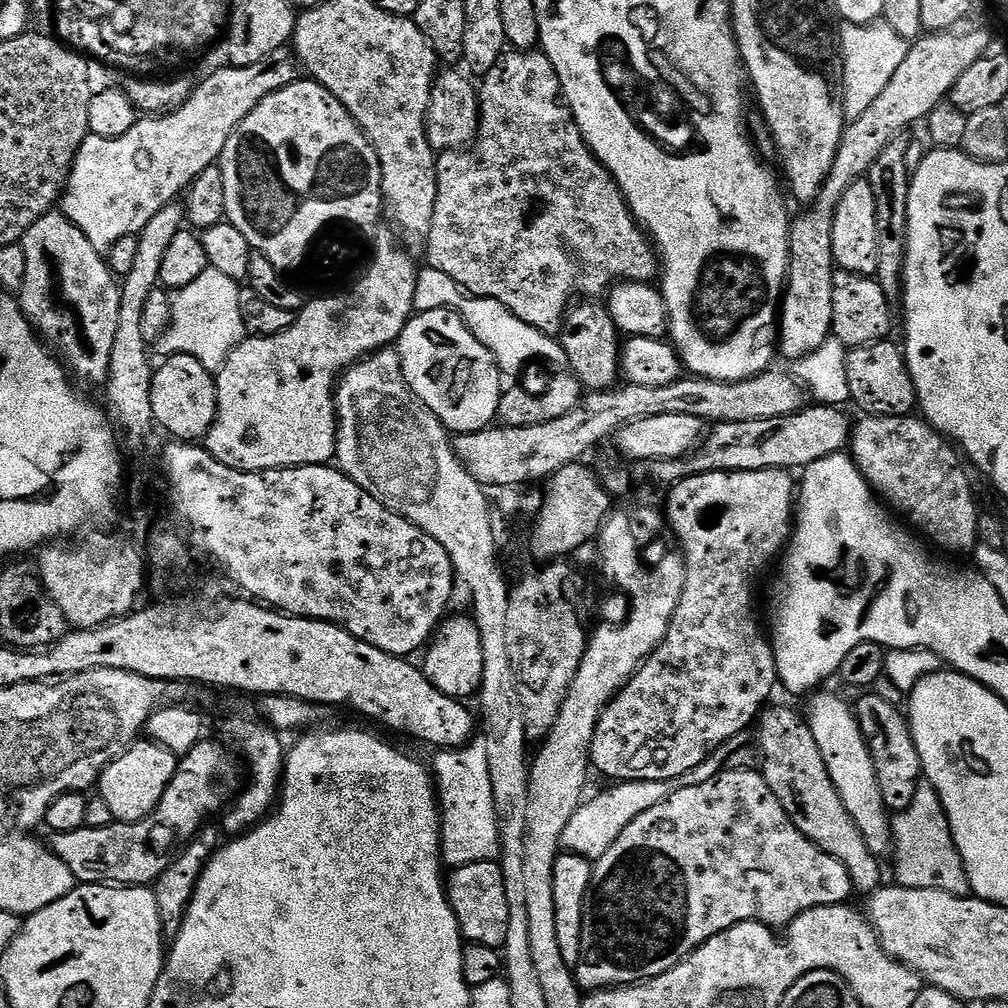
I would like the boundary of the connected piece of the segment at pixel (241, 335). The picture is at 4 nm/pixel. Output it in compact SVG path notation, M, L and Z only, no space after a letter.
M208 268L200 277L194 278L190 286L175 289L171 297L172 323L158 341L158 348L164 351L165 357L174 354L190 354L214 374L228 360L228 355L237 344L246 339L242 310L238 306L238 294L241 285L235 280L226 278L218 270Z

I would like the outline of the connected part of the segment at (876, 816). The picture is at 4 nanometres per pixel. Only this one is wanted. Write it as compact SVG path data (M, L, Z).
M820 690L811 697L806 711L808 729L814 734L814 742L818 742L818 750L822 750L822 762L826 762L826 770L838 790L838 798L842 798L842 806L846 806L846 814L854 818L854 826L866 838L866 846L870 854L878 858L893 851L892 822L890 809L884 800L884 792L876 781L874 758L868 749L866 738L858 726L853 705L847 704L840 696L832 692Z

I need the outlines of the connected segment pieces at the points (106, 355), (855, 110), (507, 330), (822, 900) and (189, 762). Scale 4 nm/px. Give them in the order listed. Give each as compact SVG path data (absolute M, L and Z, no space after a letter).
M60 210L47 212L45 216L38 218L38 222L34 222L30 230L26 230L22 243L26 254L26 282L22 282L18 299L24 317L32 325L36 335L55 349L69 373L81 385L103 385L108 379L114 333L118 331L121 290L117 277L108 269L107 259L98 250L94 250L94 246L90 246L86 234L82 234L82 230L78 230L74 222L67 220Z
M885 22L870 24L845 23L838 32L838 43L842 53L842 95L844 98L844 119L851 122L862 118L874 98L886 90L886 82L894 78L894 70L902 66L910 44Z
M427 266L421 267L416 274L414 309L416 312L429 312L439 308L449 308L451 312L457 312L462 317L474 338L478 338L478 342L482 342L482 346L490 350L505 377L518 375L531 360L545 360L552 370L568 368L566 350L562 350L556 336L547 336L542 330L522 322L522 318L506 310L506 306L502 306L502 302L494 298L468 295L463 288L456 285L450 274L442 274L442 270L434 270Z
M751 768L723 771L710 782L702 782L702 786L686 786L666 802L658 802L654 810L646 810L646 814L638 814L622 834L618 834L618 842L602 854L602 858L595 861L592 869L592 881L588 887L588 897L584 903L584 917L582 918L582 954L574 966L576 980L581 989L588 992L599 992L602 988L614 988L630 984L643 984L645 980L653 980L666 970L678 966L692 952L696 952L707 940L730 930L736 924L756 920L759 924L767 924L773 930L783 929L791 924L794 918L801 916L811 908L821 908L827 904L843 904L849 898L850 885L848 876L842 870L832 872L833 865L830 857L814 842L810 842L794 826L794 822L786 814L782 802L770 790L766 778L759 771Z
M201 738L194 750L179 757L176 773L174 778L170 778L170 786L166 786L166 794L162 794L162 802L137 824L113 822L105 828L85 826L69 832L57 832L51 837L52 853L70 866L70 874L74 874L76 881L113 886L155 885L162 870L172 865L178 850L200 831L207 821L204 819L216 811L219 813L230 798L241 791L241 765L240 768L236 765L235 758L227 752L229 749L223 743L215 744L208 739Z

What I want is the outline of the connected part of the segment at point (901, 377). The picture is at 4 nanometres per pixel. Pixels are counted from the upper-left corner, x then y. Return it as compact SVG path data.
M880 340L848 353L846 378L850 382L850 401L861 408L864 416L911 416L917 411L916 391L904 360L904 349L894 341Z

